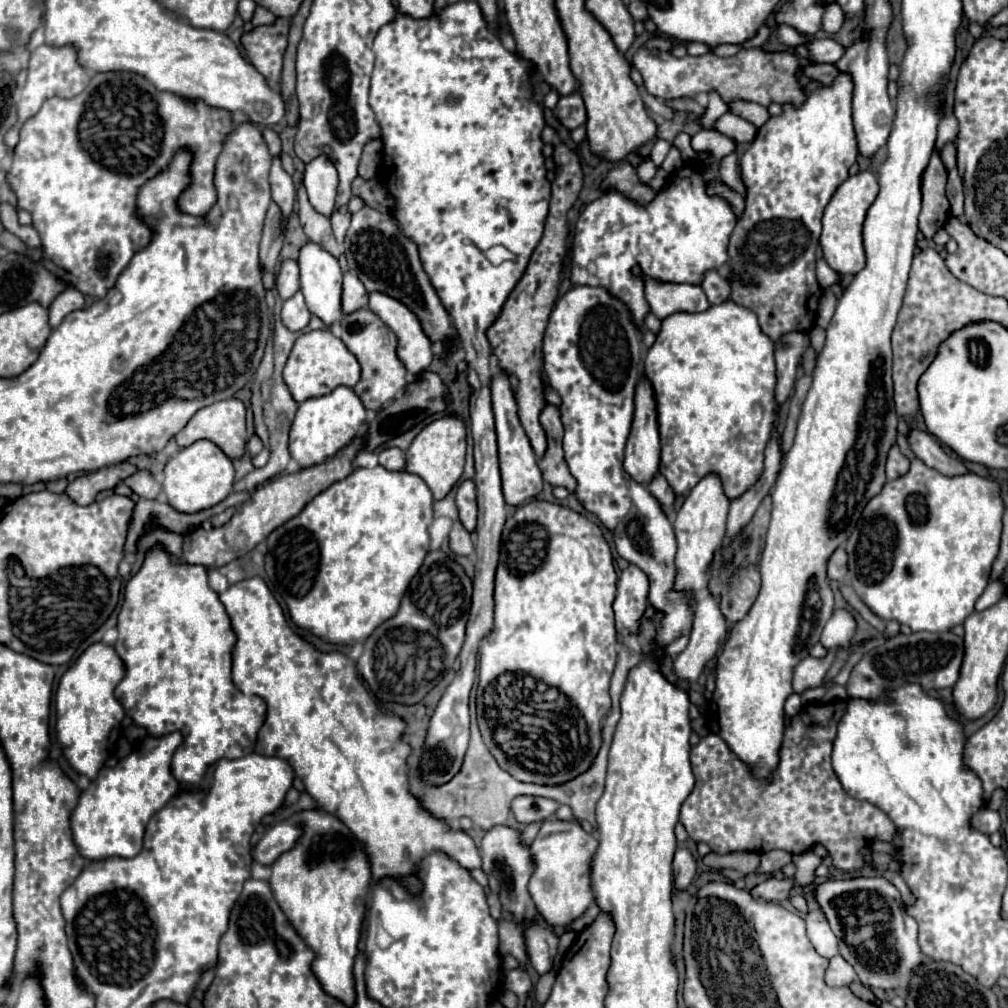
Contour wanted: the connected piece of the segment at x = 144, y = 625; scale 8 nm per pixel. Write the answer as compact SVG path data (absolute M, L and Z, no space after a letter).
M156 543L154 547L146 549L144 553L144 563L140 567L140 571L136 575L130 577L130 581L126 583L124 587L124 603L122 603L122 609L120 609L120 615L118 615L118 641L116 641L116 651L118 655L122 657L124 665L126 665L126 677L118 683L114 695L118 697L118 701L124 705L126 709L126 715L132 717L132 721L136 725L142 725L148 729L150 735L158 737L158 735L166 735L166 733L174 733L174 731L180 731L184 735L184 743L182 747L176 749L176 755L172 759L172 775L182 781L182 783L198 783L206 769L216 763L218 759L238 759L238 757L244 757L248 751L254 749L254 741L256 741L256 733L264 721L264 713L266 713L266 703L258 697L258 695L248 695L248 693L242 693L236 689L234 681L232 681L232 649L236 645L236 633L232 629L232 623L230 623L230 617L222 605L222 601L218 599L218 593L210 589L208 585L208 569L202 567L202 565L190 565L190 563L182 563L174 559L166 547L162 543Z

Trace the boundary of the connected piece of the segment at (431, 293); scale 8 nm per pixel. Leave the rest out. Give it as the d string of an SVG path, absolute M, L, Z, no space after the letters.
M364 205L358 213L352 215L352 223L350 223L344 247L346 247L344 255L348 261L350 273L356 273L368 291L386 293L402 301L404 305L408 305L418 315L426 335L432 341L444 343L448 337L456 337L456 331L450 325L448 313L440 303L440 297L422 267L416 243L412 243L402 233L402 229L398 227L392 215L378 213L376 209L370 209Z

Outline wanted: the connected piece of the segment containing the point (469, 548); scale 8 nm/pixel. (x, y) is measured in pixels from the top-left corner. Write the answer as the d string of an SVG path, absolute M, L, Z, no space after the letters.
M460 521L454 523L452 531L450 531L450 551L454 555L464 555L470 557L474 553L474 543L472 543L472 535L462 527Z

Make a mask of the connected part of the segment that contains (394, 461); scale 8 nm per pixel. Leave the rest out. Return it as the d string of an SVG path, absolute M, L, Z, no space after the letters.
M390 447L390 449L380 451L378 459L380 459L380 465L386 467L386 469L390 469L390 471L402 471L406 467L404 451L398 449L398 447Z

